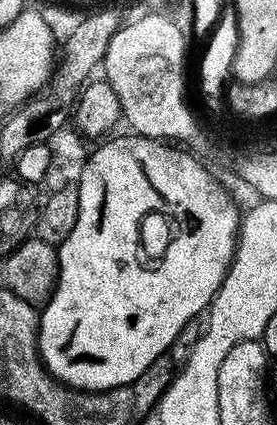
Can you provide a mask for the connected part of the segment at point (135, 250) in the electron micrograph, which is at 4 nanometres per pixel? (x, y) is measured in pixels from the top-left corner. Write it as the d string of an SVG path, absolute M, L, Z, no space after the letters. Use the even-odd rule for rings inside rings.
M118 136L115 140L106 138L95 152L86 157L82 176L77 181L79 188L79 210L72 232L64 238L58 250L58 281L54 293L45 301L38 322L38 352L42 356L47 372L67 388L79 392L106 392L109 388L132 384L156 361L158 356L167 355L170 343L184 329L186 323L197 321L209 309L215 294L220 290L228 274L230 264L234 261L234 249L238 246L240 227L240 209L232 196L226 192L209 173L205 163L189 156L189 151L170 142L153 140L151 136Z

